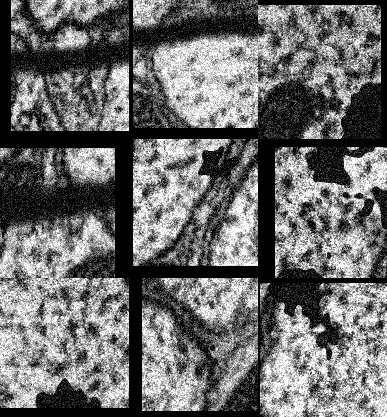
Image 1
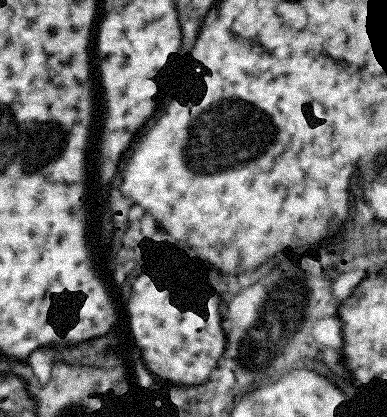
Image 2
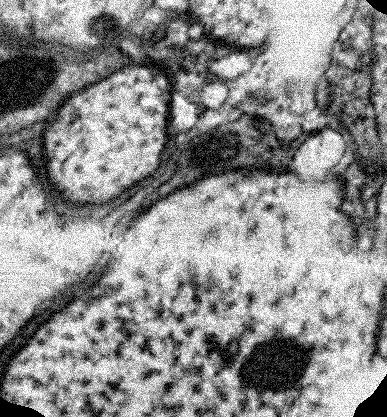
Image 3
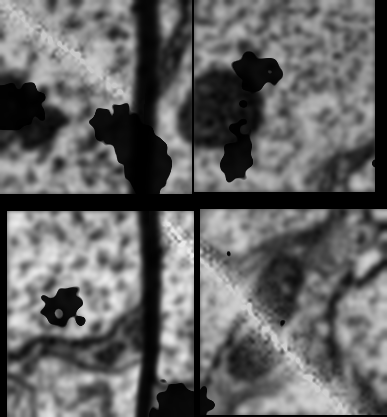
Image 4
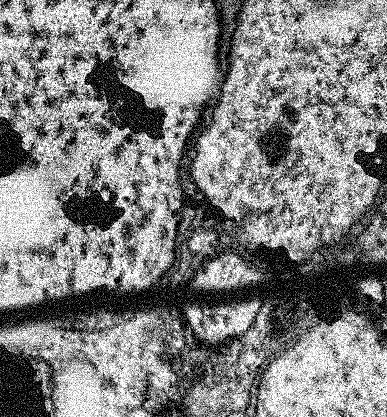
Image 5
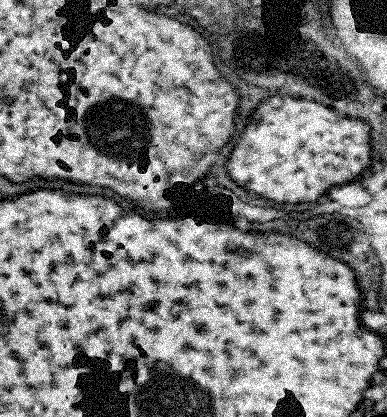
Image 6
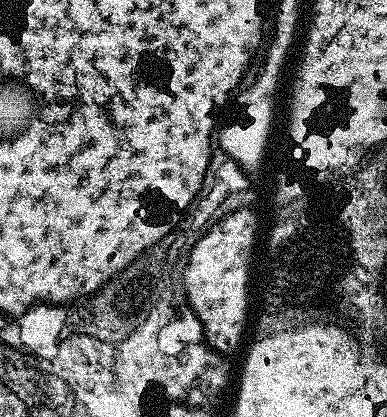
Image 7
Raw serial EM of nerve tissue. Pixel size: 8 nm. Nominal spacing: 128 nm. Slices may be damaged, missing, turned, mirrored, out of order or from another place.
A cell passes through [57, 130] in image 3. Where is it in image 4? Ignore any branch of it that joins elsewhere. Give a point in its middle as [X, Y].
[185, 314]

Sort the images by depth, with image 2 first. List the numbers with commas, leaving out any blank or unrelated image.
2, 4, 6, 5, 7, 3, 1

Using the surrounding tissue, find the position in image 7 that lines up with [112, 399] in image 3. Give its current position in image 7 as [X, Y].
[155, 10]

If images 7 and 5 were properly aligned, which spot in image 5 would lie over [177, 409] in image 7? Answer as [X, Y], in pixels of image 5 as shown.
[170, 394]

